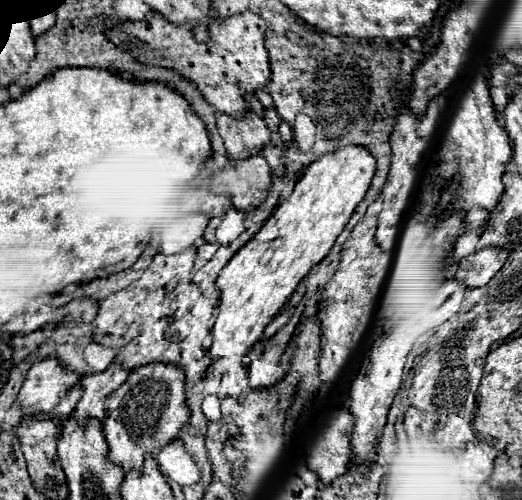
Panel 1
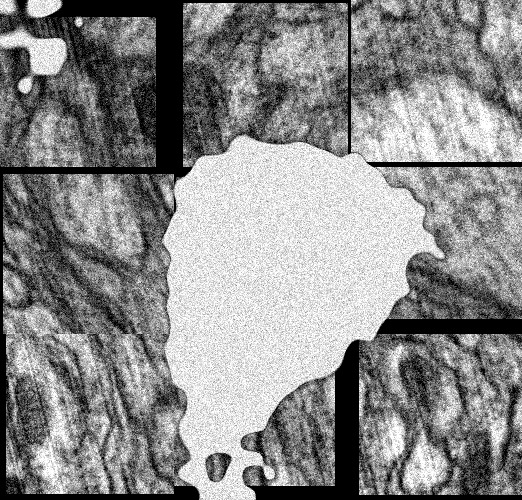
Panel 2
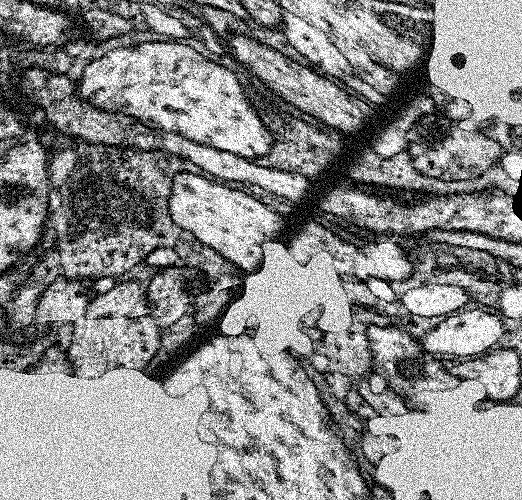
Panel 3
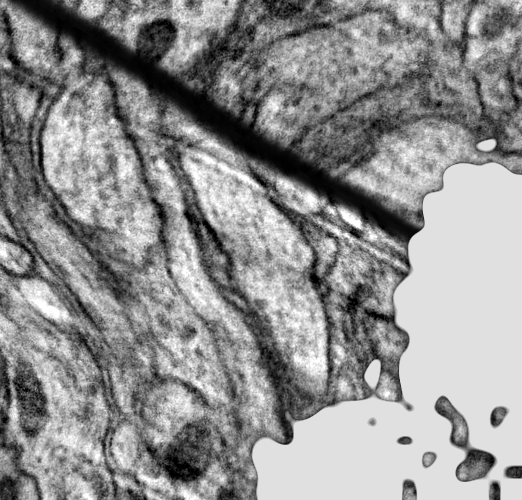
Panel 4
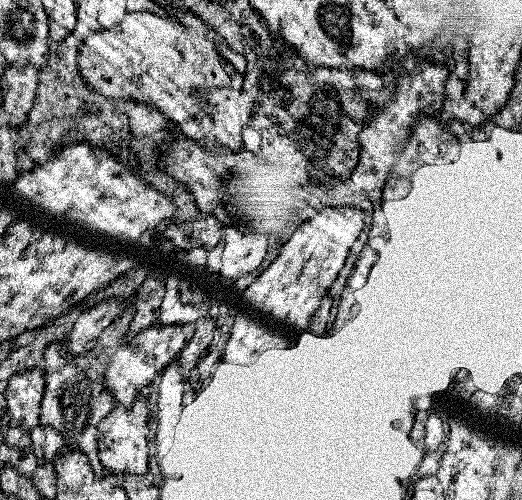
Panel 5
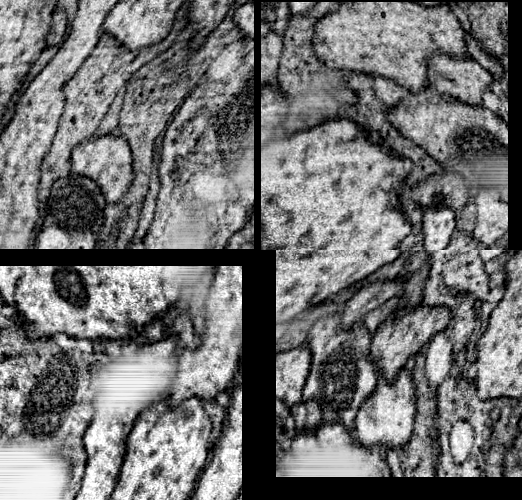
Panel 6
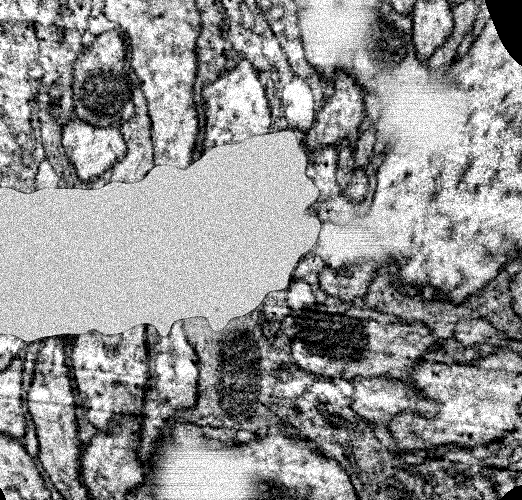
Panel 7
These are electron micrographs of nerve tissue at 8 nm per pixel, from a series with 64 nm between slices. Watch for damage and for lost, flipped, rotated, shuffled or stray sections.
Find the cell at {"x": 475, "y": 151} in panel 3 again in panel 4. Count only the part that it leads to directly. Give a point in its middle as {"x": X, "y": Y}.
{"x": 203, "y": 478}

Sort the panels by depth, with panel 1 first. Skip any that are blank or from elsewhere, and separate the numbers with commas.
1, 2, 3, 4, 5, 6, 7

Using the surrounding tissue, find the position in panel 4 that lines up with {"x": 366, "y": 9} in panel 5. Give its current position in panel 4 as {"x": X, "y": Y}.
{"x": 122, "y": 34}

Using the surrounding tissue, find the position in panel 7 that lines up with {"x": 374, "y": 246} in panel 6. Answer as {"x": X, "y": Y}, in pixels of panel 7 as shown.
{"x": 387, "y": 203}

